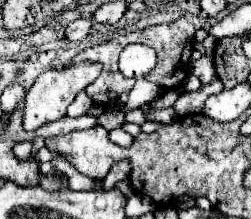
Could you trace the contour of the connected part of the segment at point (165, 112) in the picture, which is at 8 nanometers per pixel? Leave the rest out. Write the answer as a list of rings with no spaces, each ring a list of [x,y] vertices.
[[[170,107],[170,109],[162,109],[162,111],[154,111],[154,113],[148,115],[148,119],[152,119],[152,121],[160,121],[160,123],[170,123],[170,121],[174,121],[174,117],[176,117],[174,107]]]

